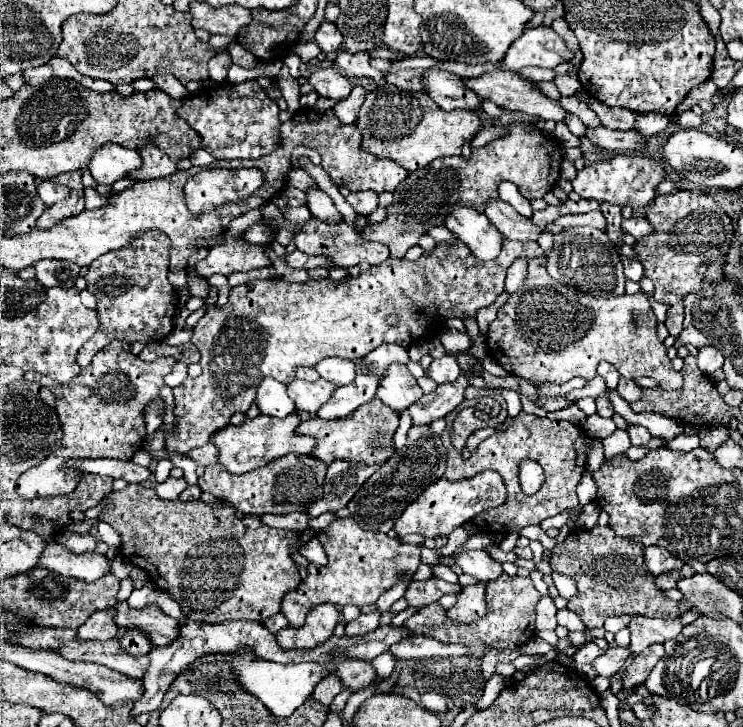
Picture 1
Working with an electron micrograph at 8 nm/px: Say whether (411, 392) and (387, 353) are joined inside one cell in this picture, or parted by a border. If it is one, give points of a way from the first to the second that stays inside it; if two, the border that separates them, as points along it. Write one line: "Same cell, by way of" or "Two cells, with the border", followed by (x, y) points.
Two cells, with the border (375, 397), (380, 382), (382, 381), (382, 378), (386, 375), (387, 369), (390, 368), (392, 364), (401, 364), (407, 366)

